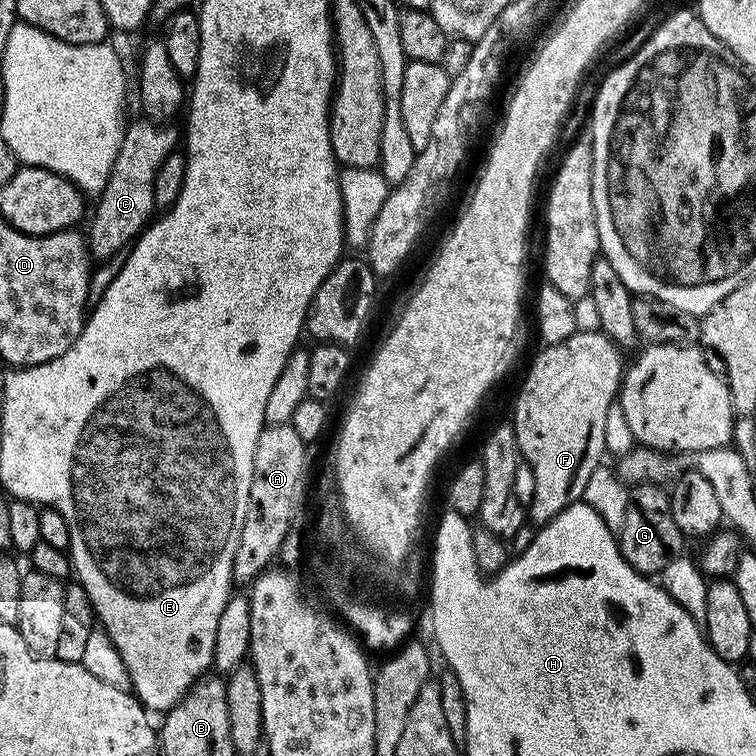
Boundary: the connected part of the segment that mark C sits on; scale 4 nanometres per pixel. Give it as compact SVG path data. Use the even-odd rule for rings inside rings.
M139 119L133 124L131 121L124 129L118 158L114 158L114 166L110 166L110 178L106 178L106 186L98 193L97 200L100 201L96 204L96 213L92 216L92 225L86 229L87 251L96 262L106 261L125 251L148 227L157 211L154 204L155 175L163 160L178 148L171 123Z

